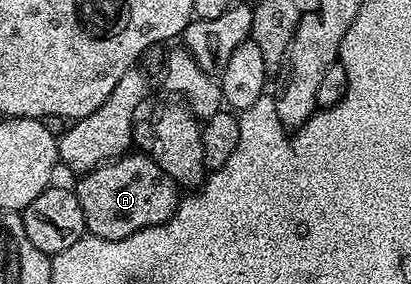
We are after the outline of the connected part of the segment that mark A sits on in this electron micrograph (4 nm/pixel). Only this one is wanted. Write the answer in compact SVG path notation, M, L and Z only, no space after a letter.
M124 154L78 177L75 197L81 202L87 232L106 240L124 240L149 226L164 224L177 210L181 189L150 155Z

